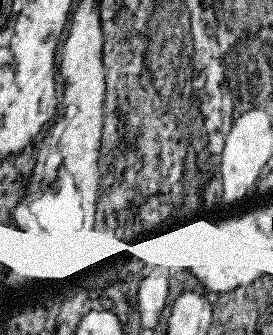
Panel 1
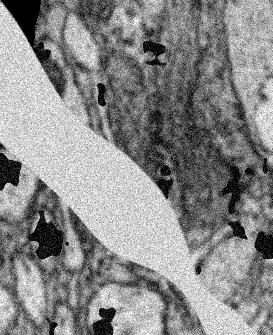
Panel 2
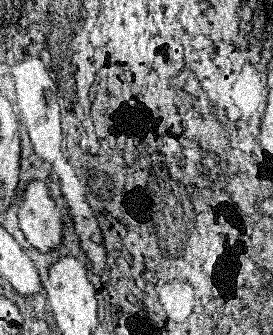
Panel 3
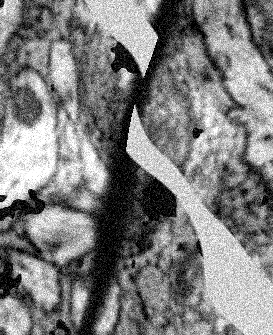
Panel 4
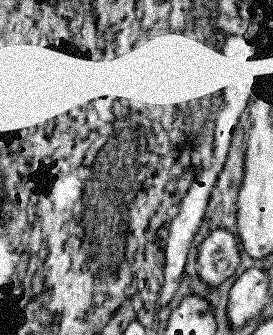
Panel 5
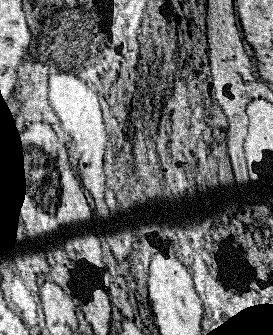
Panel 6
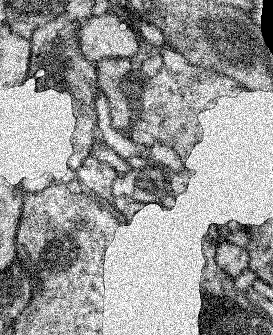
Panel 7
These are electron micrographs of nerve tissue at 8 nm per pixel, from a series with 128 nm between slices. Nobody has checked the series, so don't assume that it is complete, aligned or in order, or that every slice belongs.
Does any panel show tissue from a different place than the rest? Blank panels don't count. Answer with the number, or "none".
7

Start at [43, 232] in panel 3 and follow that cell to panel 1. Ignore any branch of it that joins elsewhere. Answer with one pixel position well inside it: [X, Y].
[190, 319]

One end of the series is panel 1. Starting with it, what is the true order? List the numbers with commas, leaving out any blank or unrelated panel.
1, 6, 2, 4, 5, 3

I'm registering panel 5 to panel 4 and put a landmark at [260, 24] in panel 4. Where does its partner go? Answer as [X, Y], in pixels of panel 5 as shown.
[13, 23]

